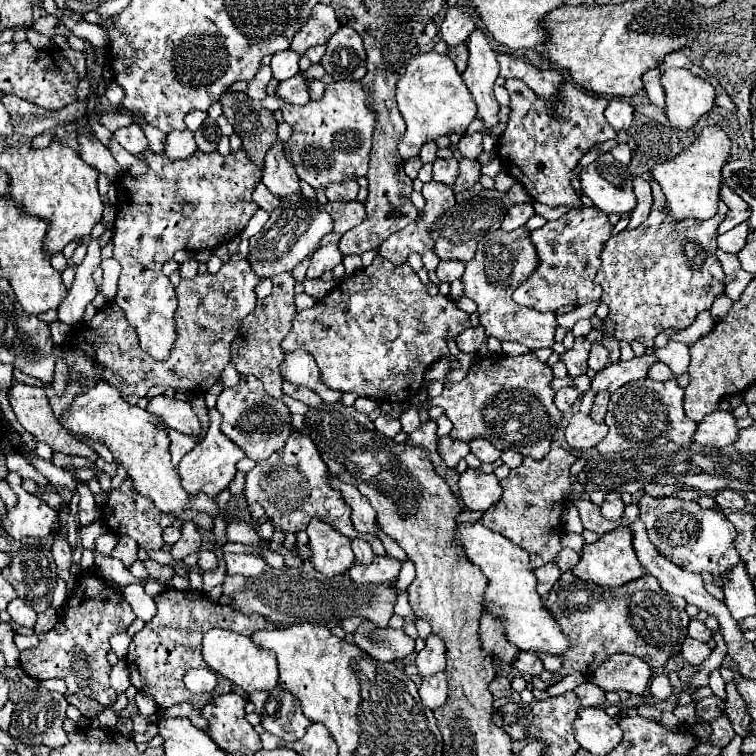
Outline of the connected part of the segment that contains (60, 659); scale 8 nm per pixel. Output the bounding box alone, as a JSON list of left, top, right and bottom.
[19,570,135,706]

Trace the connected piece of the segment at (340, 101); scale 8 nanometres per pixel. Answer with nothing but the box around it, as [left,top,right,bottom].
[281,80,375,188]

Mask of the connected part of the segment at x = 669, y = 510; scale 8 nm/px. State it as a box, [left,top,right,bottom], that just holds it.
[639,494,739,586]

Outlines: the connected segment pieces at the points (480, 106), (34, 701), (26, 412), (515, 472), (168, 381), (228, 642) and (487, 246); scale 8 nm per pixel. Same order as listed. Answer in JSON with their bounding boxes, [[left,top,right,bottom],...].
[[463,28,499,134],[9,688,69,748],[9,382,97,462],[483,440,575,568],[71,254,261,404],[203,628,279,694],[461,228,555,350]]

